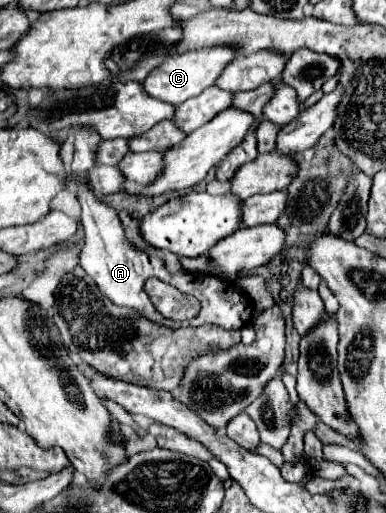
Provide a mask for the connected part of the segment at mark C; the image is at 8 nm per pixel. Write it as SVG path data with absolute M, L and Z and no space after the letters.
M218 45L218 47L208 47L208 49L198 49L198 51L186 51L182 55L174 55L168 57L160 67L156 67L142 83L142 87L146 89L146 95L156 97L160 101L166 101L170 105L180 105L190 97L200 95L206 87L214 85L214 81L218 79L218 75L222 73L222 69L236 57L236 51L232 47L226 45Z

